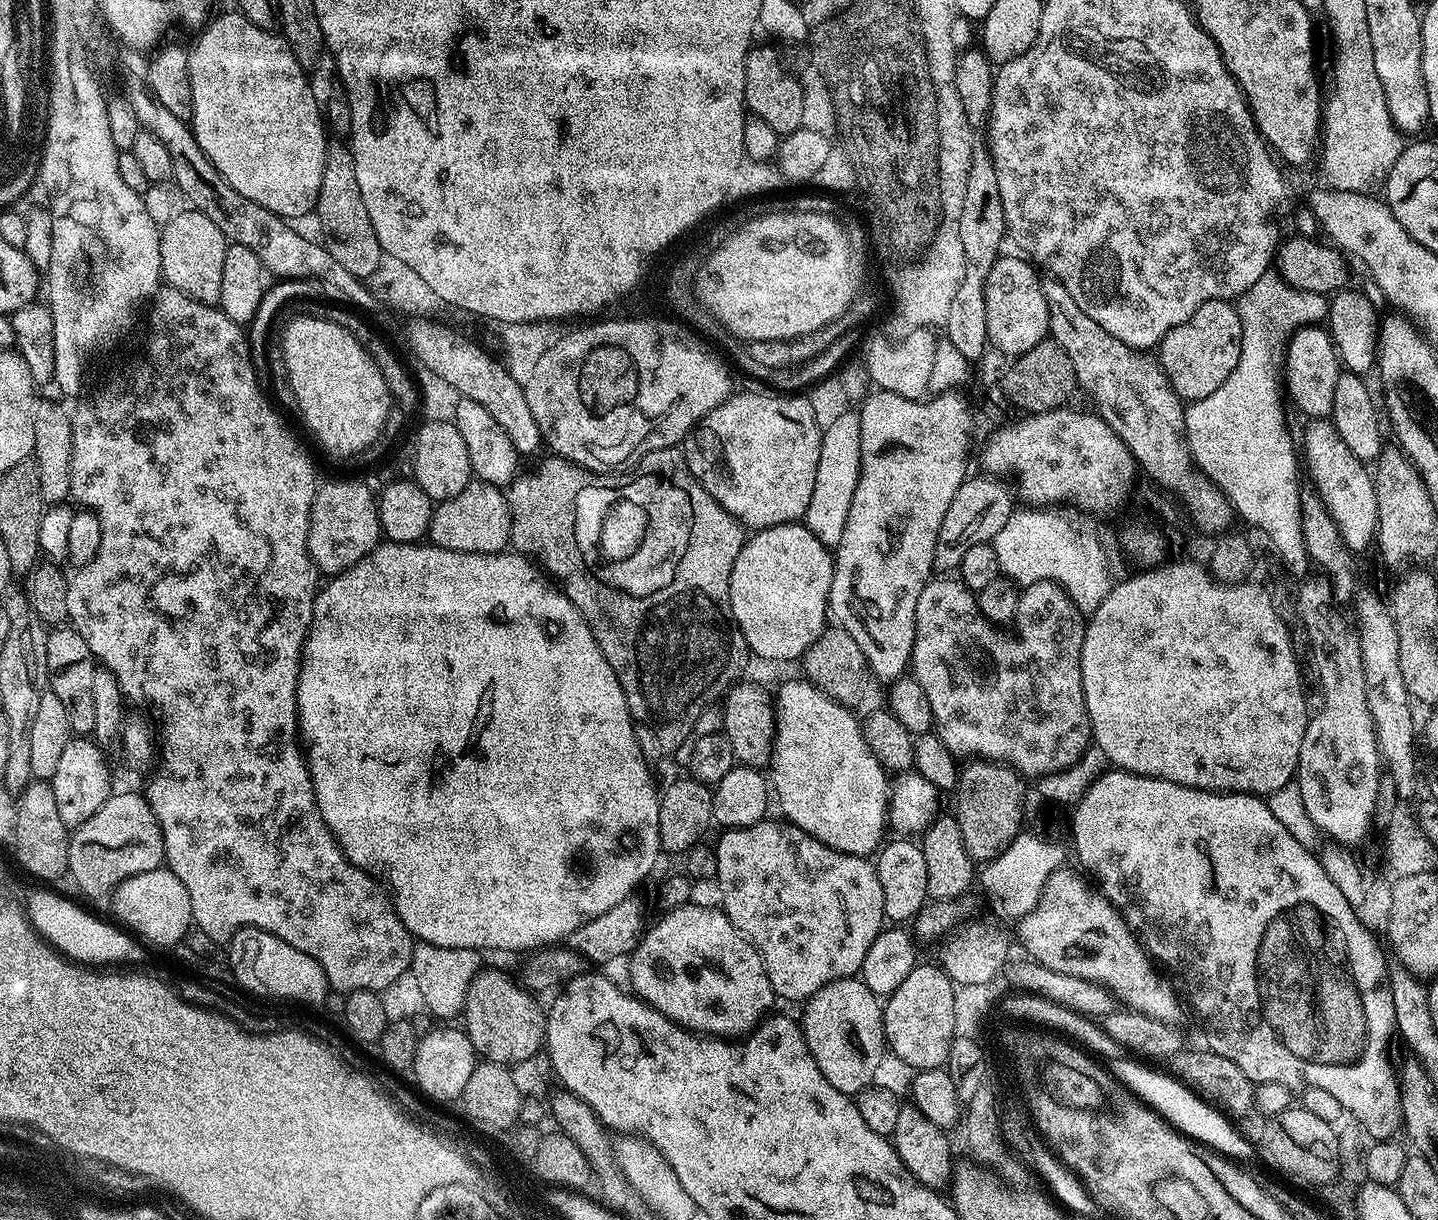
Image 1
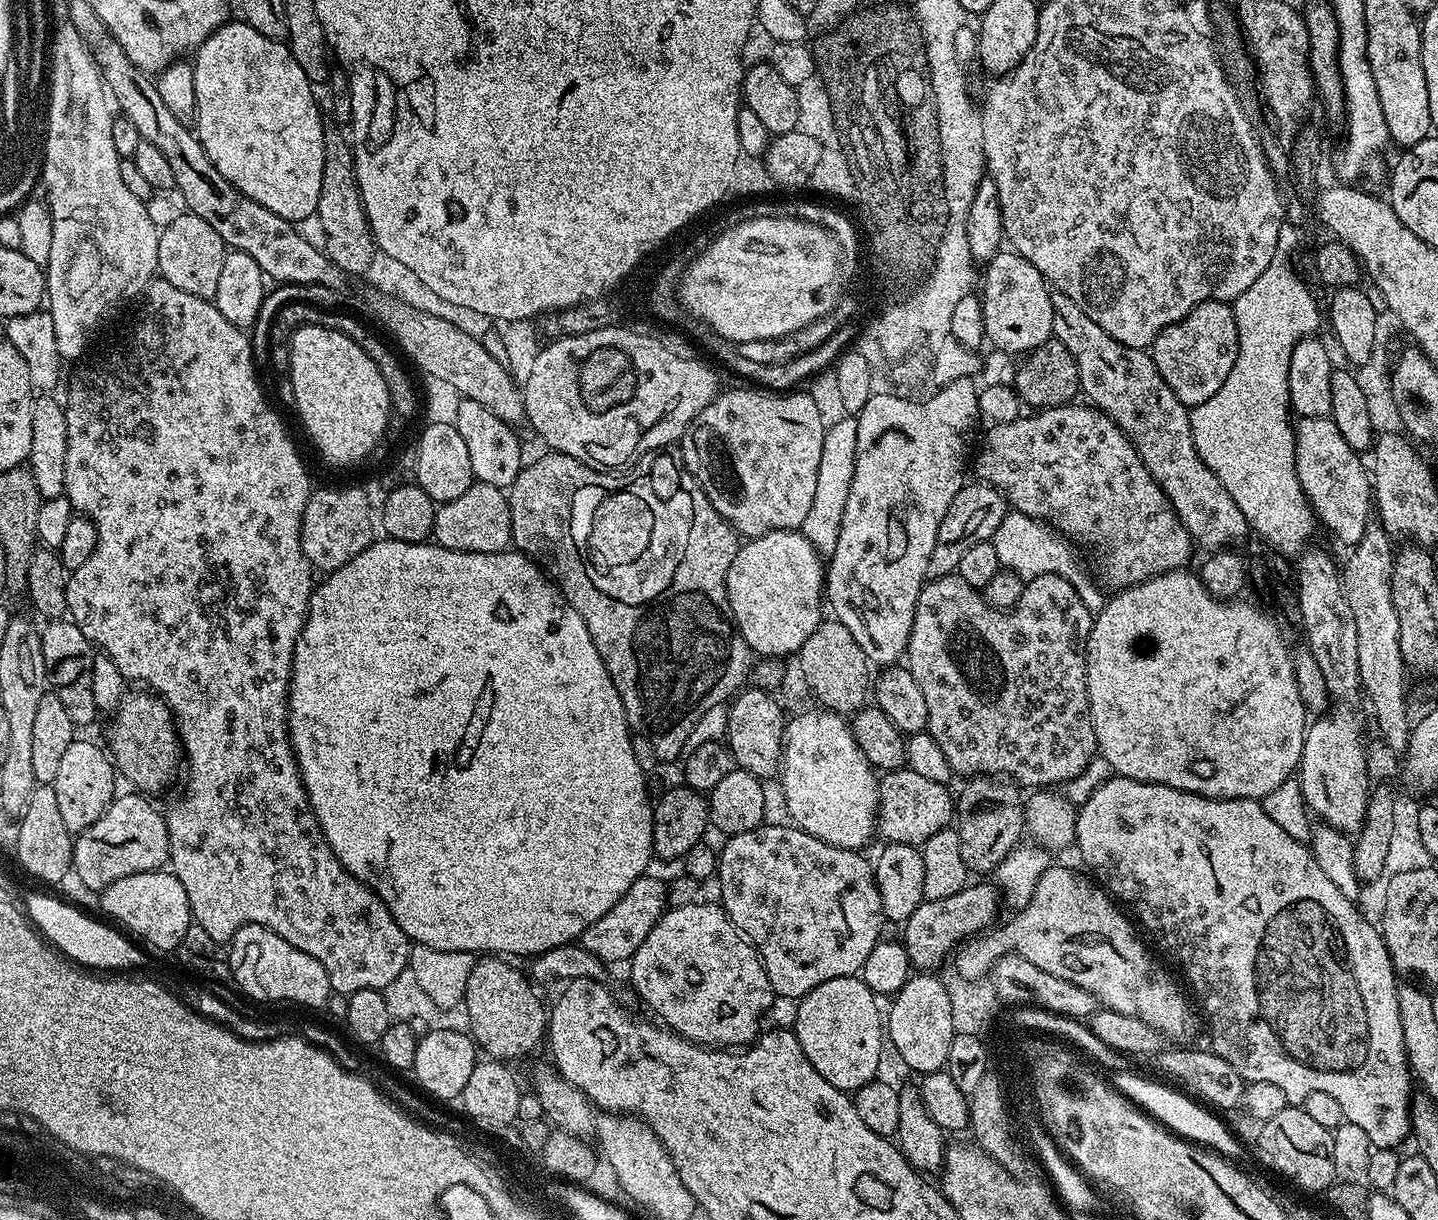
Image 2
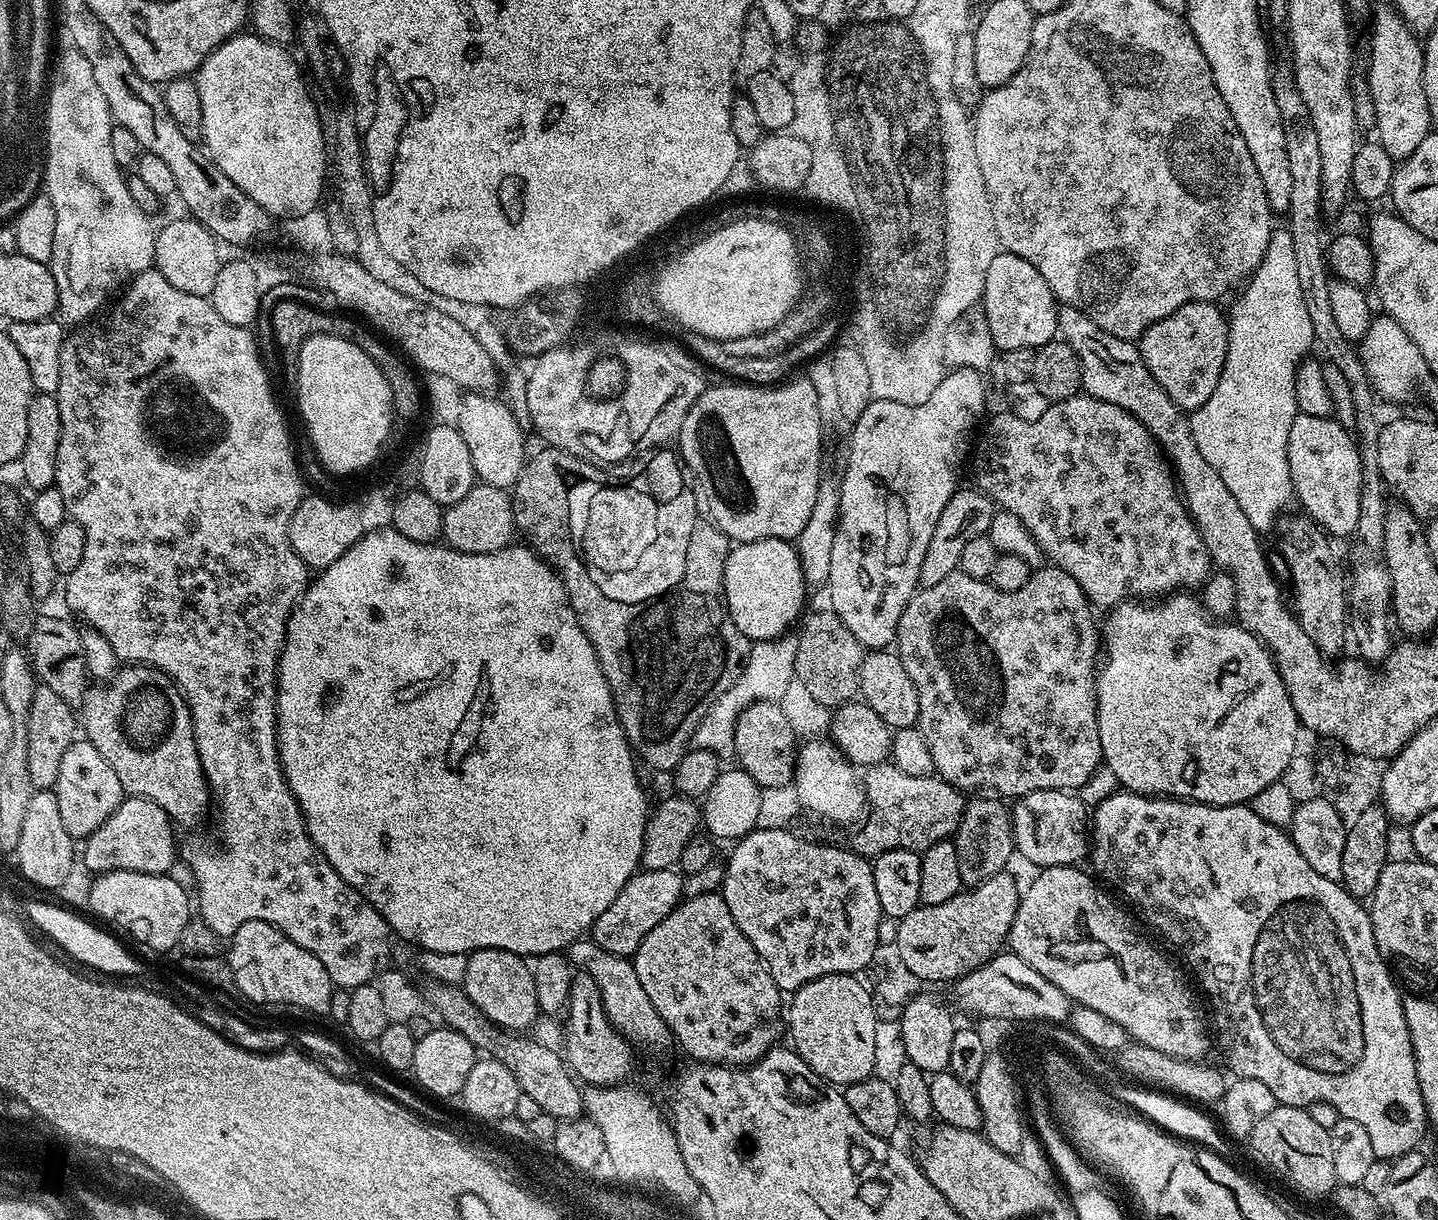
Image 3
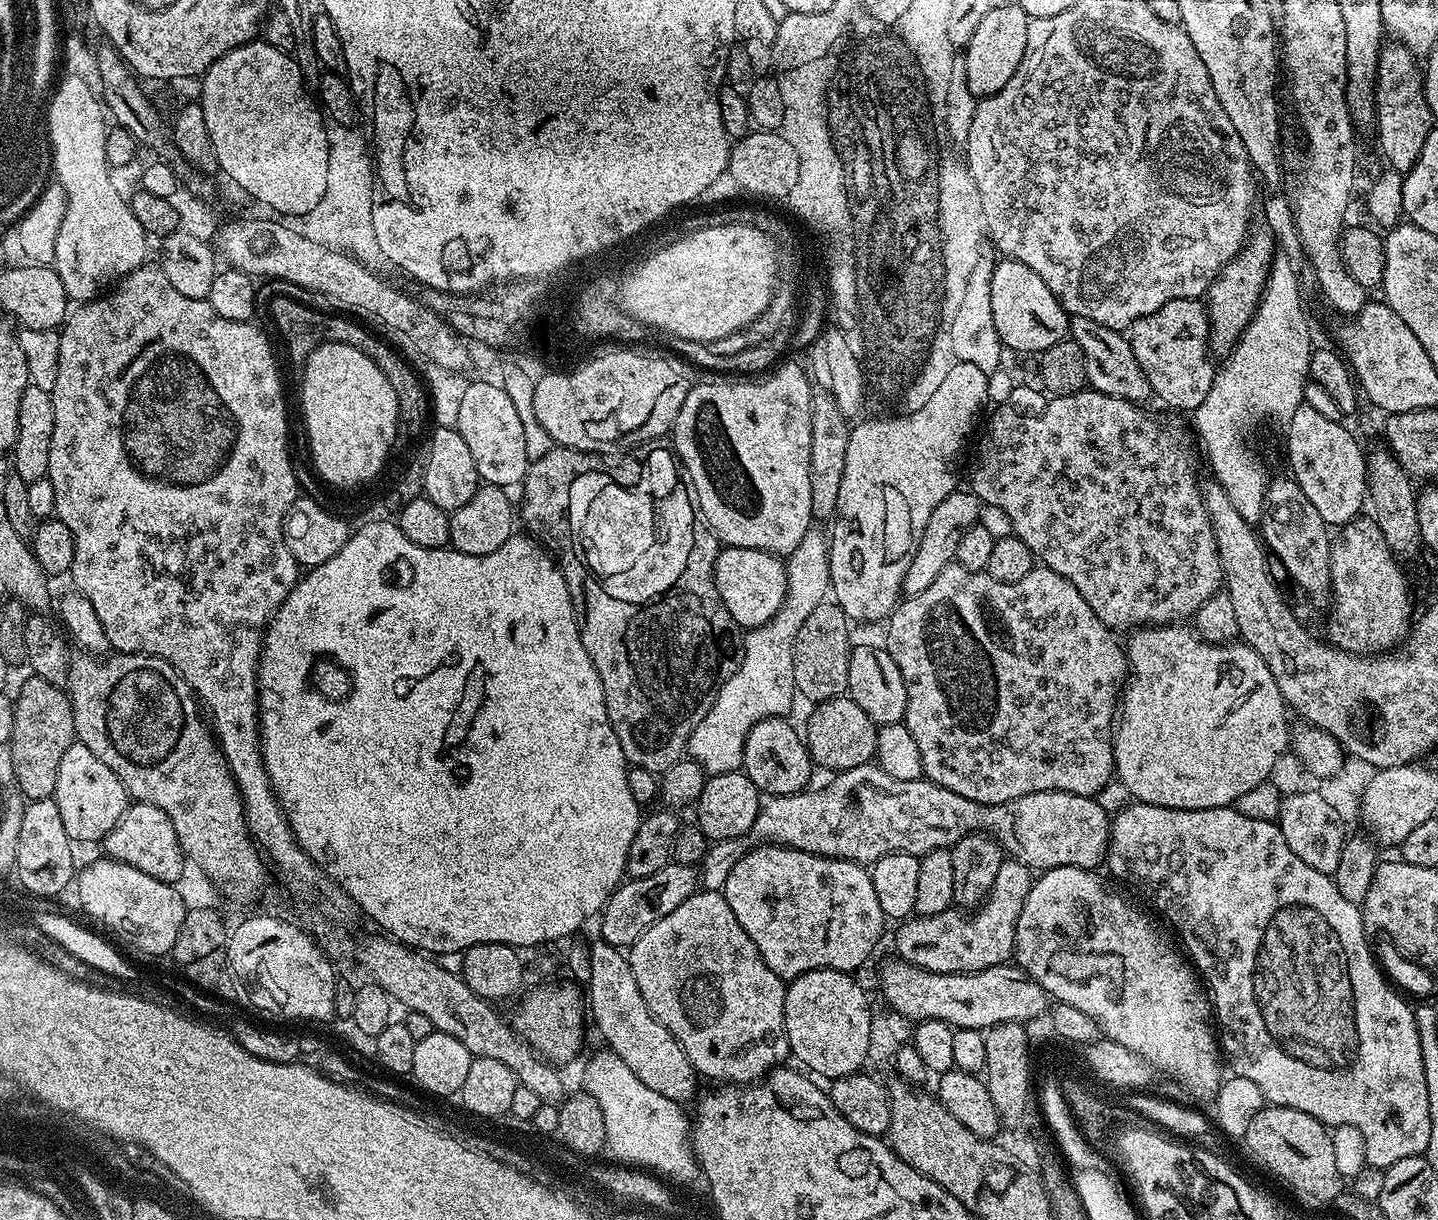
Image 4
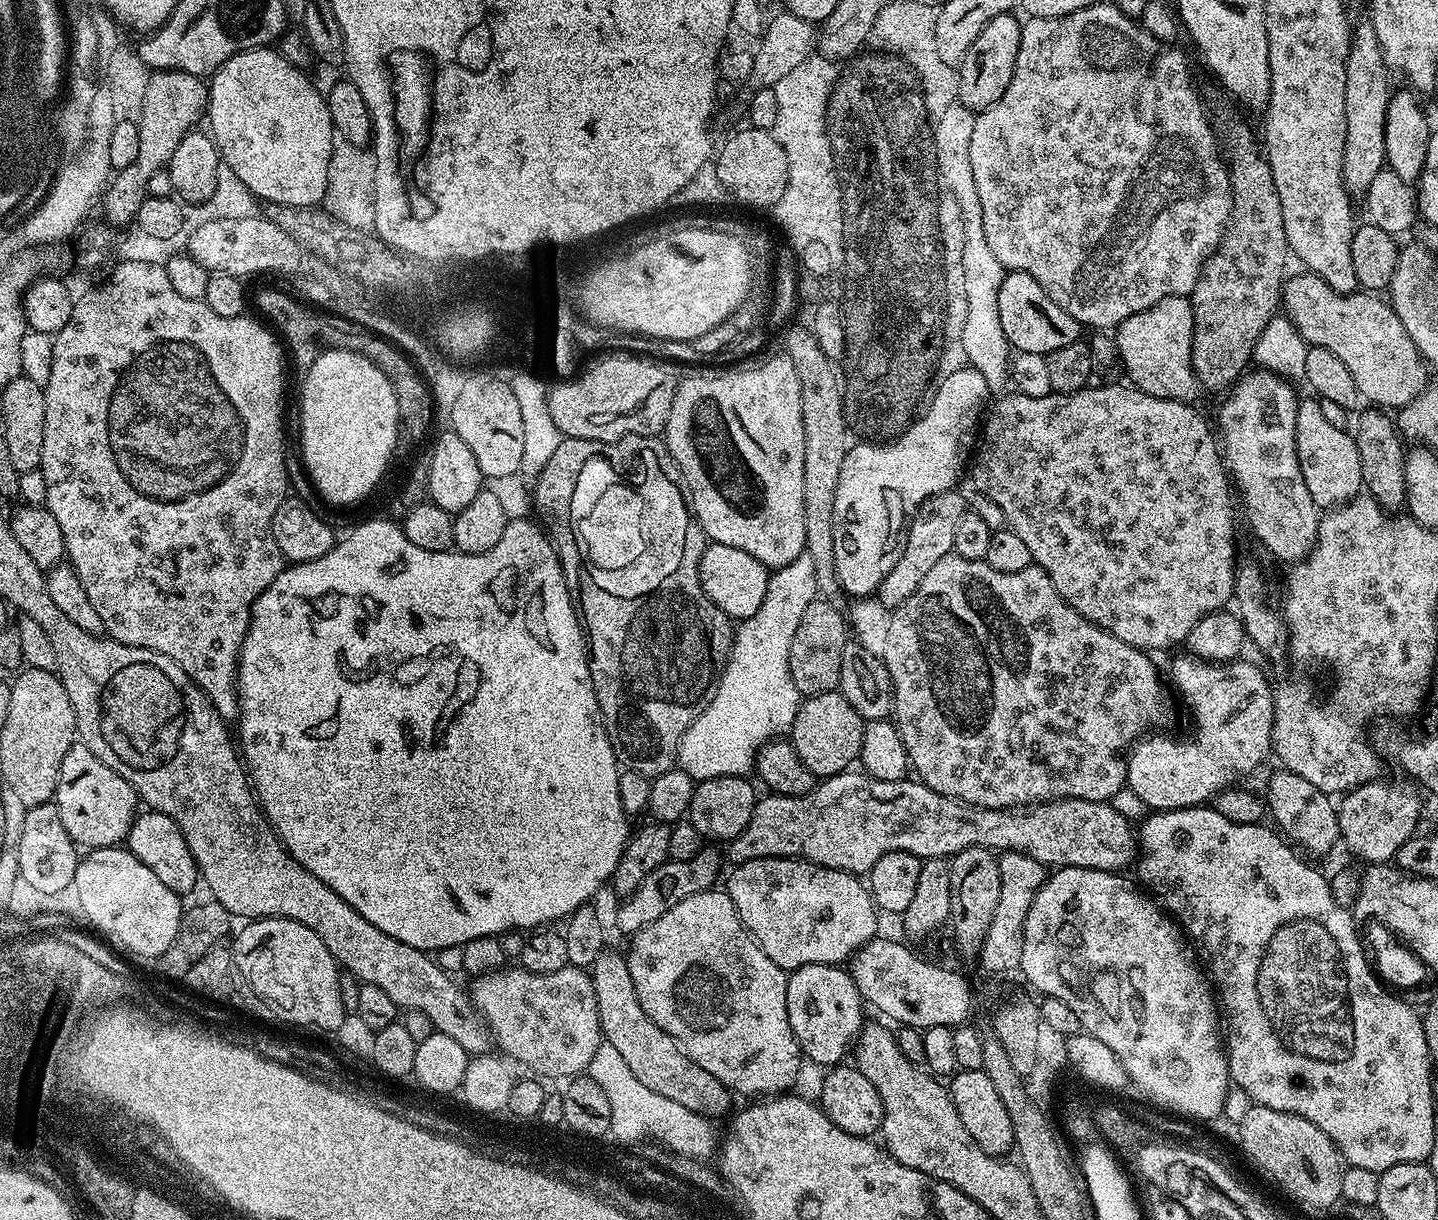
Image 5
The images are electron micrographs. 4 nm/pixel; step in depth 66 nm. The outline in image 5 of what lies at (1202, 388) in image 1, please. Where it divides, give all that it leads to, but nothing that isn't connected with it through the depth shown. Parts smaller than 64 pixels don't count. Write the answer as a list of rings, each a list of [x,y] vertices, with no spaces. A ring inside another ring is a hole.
[[[1167,296],[1154,306],[1126,318],[1115,329],[1114,348],[1124,359],[1124,368],[1133,385],[1141,392],[1150,394],[1154,398],[1167,400],[1195,401],[1195,396],[1202,392],[1200,383],[1196,381],[1194,366],[1192,365],[1192,343],[1194,342],[1194,310],[1191,299],[1187,296]]]

